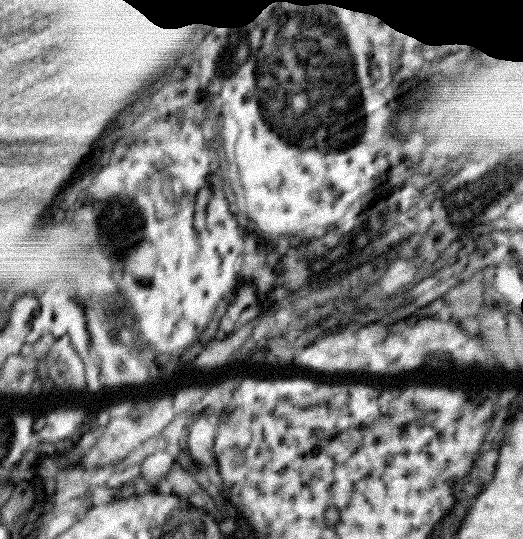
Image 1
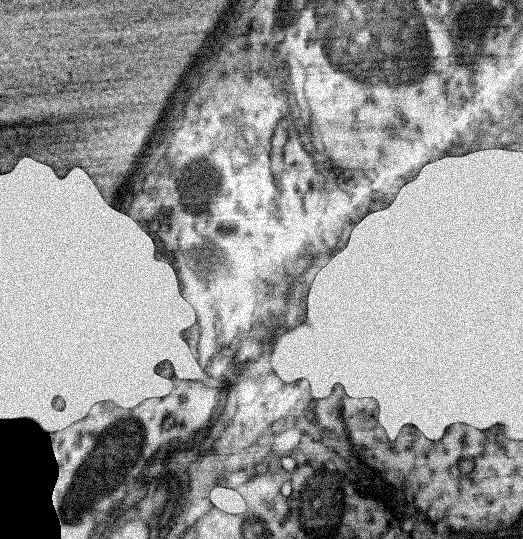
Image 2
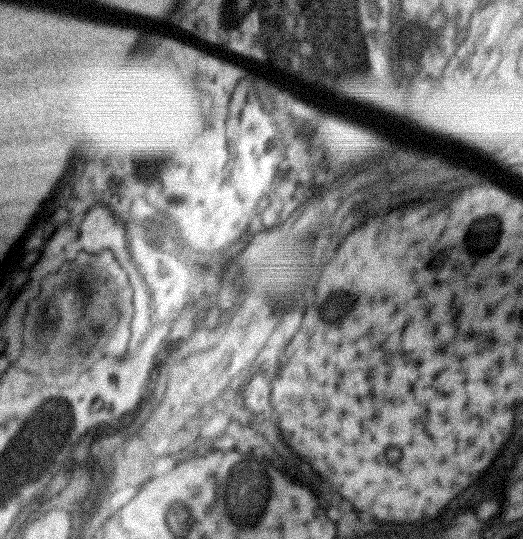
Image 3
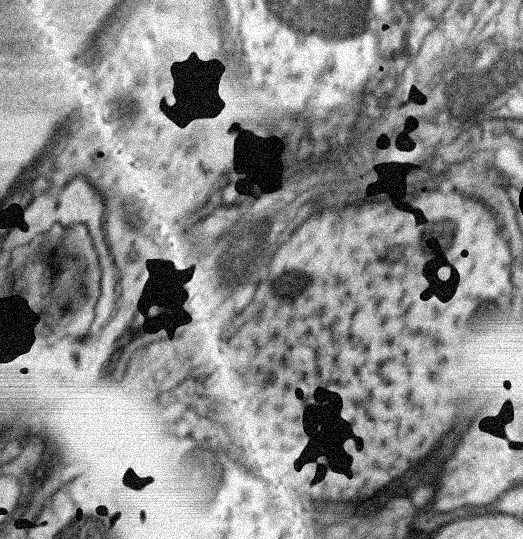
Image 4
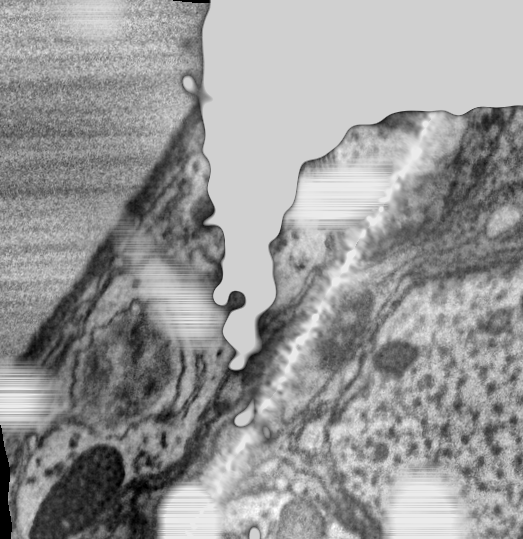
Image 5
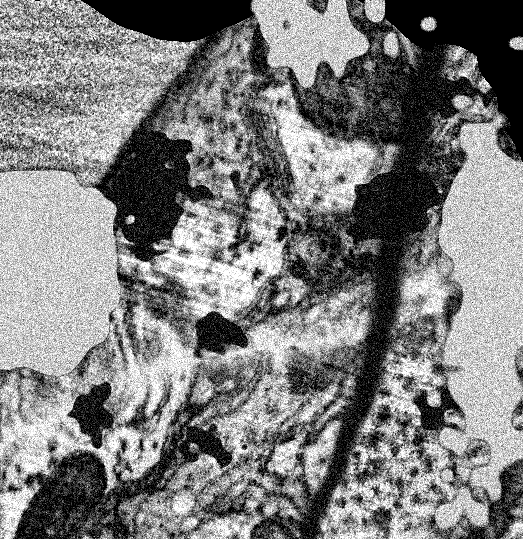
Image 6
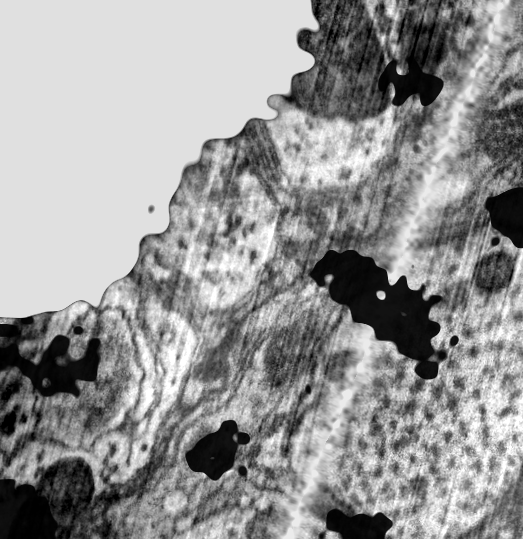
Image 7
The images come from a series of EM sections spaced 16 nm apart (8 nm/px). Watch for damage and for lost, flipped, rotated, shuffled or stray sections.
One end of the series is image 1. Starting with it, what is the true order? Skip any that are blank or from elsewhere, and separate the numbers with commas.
1, 2, 3, 4, 5, 6, 7

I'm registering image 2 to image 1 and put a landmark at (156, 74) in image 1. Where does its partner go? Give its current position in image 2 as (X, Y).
(218, 32)

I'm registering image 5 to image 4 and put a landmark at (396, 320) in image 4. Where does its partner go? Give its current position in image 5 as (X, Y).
(503, 388)

